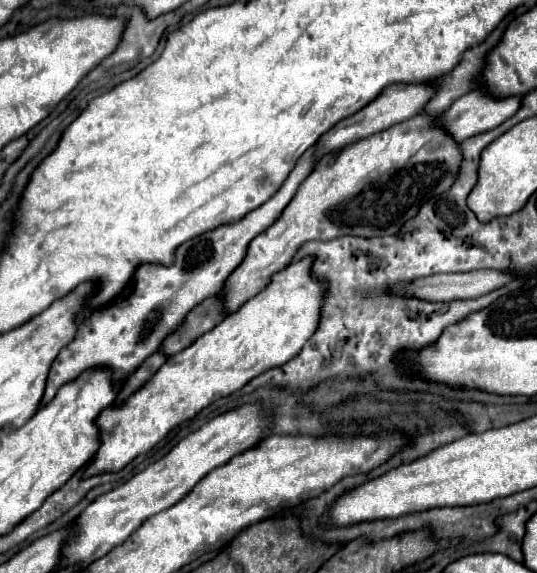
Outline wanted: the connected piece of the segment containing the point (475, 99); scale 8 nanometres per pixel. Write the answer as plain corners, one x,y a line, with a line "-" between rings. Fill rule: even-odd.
472,90
438,114
438,120
444,120
450,136
462,142
508,120
520,108
520,100
520,96
496,100
484,90

